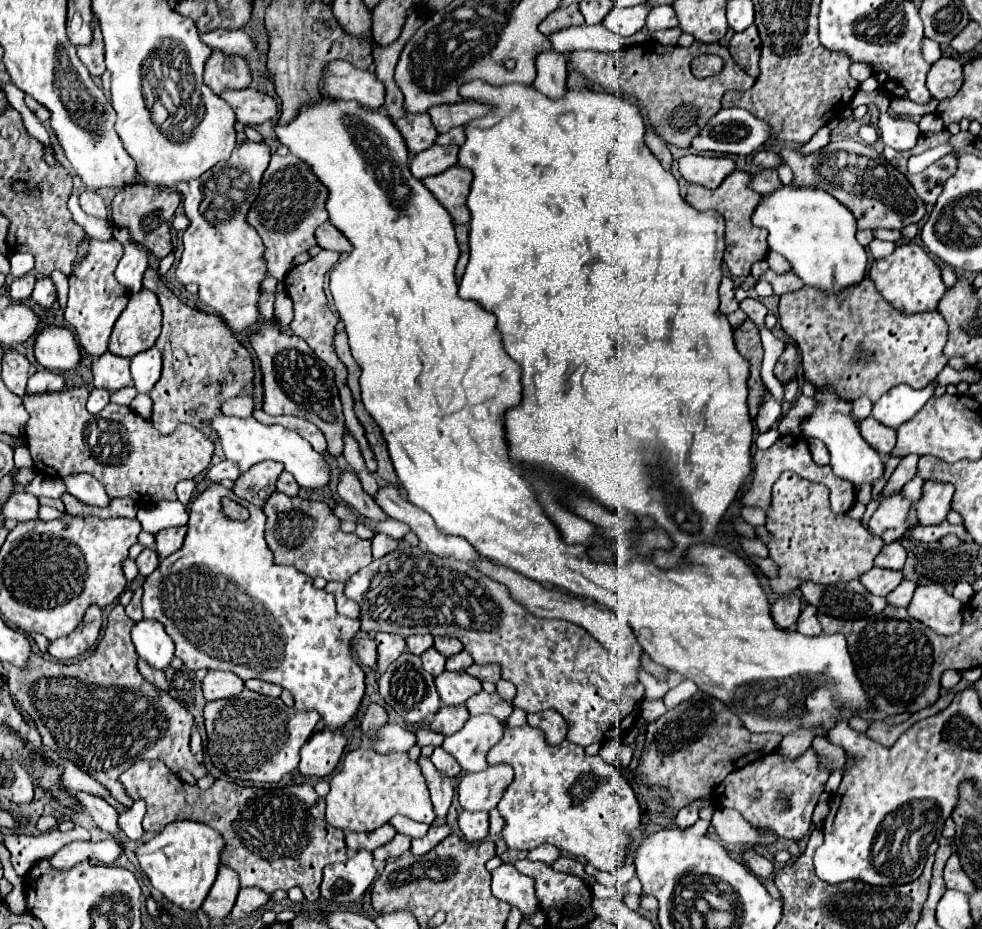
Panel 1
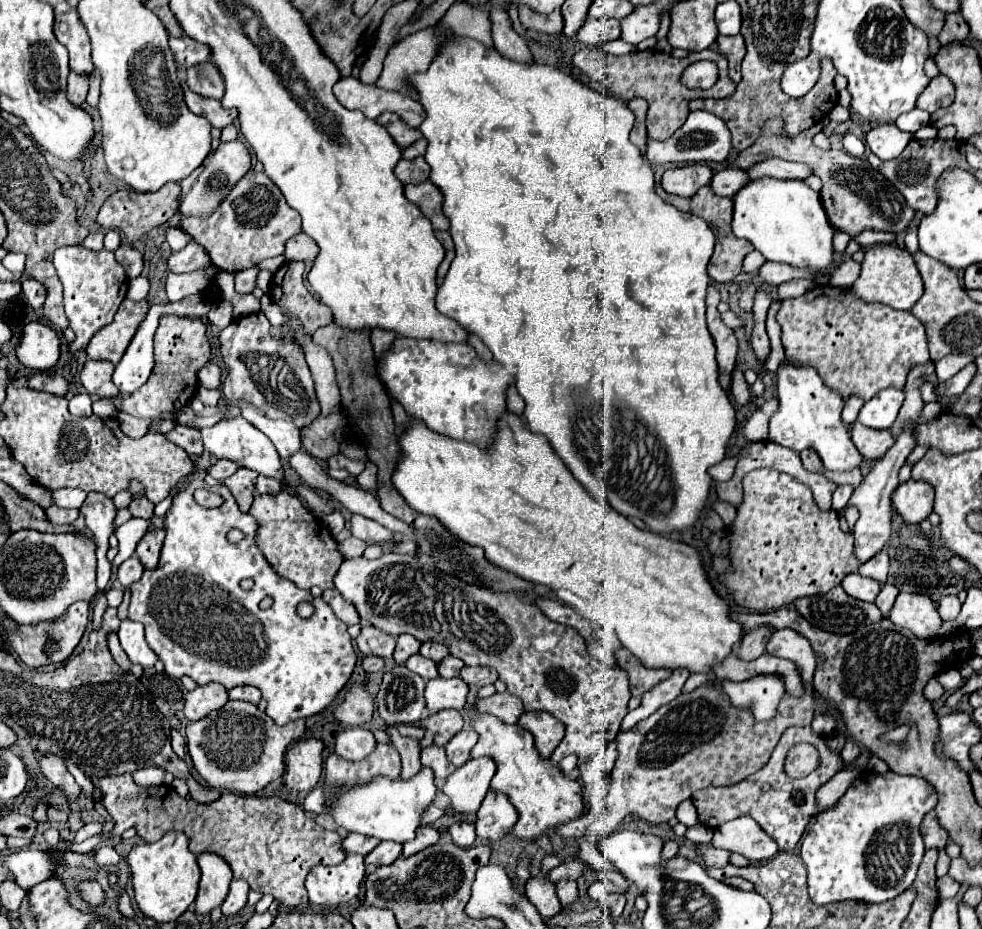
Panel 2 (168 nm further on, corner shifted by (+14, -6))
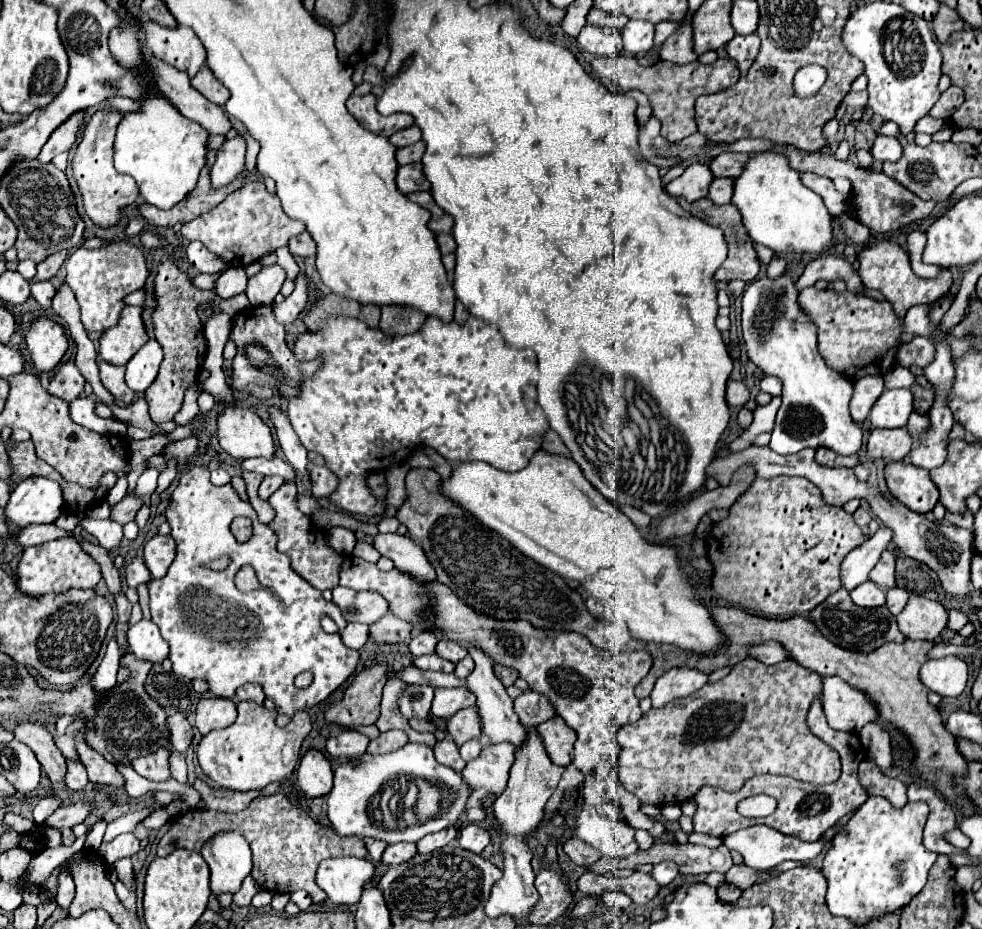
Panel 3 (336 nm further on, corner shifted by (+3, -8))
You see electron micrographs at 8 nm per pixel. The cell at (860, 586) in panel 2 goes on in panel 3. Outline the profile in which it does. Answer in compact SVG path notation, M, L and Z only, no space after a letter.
M869 580L859 584L851 592L851 598L853 598L853 602L857 606L867 606L867 608L877 608L877 606L885 604L885 592L881 588L877 588L877 584L873 584Z

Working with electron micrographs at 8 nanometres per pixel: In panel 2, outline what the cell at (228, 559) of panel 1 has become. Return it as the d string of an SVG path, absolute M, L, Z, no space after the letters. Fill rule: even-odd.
M194 480L186 490L172 496L172 506L166 514L166 538L160 554L160 562L154 570L146 570L138 582L130 586L132 602L130 602L130 620L138 620L146 628L146 642L156 652L156 656L164 662L166 674L170 678L190 676L198 686L218 682L224 688L234 688L242 684L256 686L262 692L262 698L268 702L266 714L278 724L292 722L296 718L308 718L320 710L324 710L336 694L346 686L354 666L356 652L352 646L352 638L346 632L346 624L338 622L330 606L322 598L314 598L308 590L298 588L294 582L278 576L264 554L256 546L256 530L258 522L240 512L236 498L230 490L220 482L218 494L222 494L222 508L202 508L194 500L194 490L204 486L204 480ZM238 528L244 532L244 538L236 544L228 542L226 534ZM242 580L254 580L250 590L240 588ZM264 598L272 598L272 606L268 610L260 608ZM300 602L312 602L316 606L316 614L310 620L302 620L296 614L296 606Z

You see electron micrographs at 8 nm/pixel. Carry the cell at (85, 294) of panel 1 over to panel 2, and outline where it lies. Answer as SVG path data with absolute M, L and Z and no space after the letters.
M62 246L54 252L54 266L58 278L64 286L64 310L70 322L70 328L76 334L76 340L70 344L72 352L80 352L88 346L90 338L106 324L114 320L114 314L122 300L126 298L128 276L122 264L116 262L114 252L100 250L92 252L84 246Z

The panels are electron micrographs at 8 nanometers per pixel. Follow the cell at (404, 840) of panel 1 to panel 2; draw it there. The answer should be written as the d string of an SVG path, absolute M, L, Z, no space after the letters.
M380 842L368 856L366 856L366 864L374 864L374 866L384 866L384 864L392 864L402 852L402 844L394 844L394 842Z

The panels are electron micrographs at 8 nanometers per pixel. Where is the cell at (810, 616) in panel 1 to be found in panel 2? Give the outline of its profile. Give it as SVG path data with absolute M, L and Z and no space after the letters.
M786 628L776 630L766 644L766 652L770 656L786 658L798 664L798 668L802 670L802 682L807 686L813 686L812 674L816 668L816 654L810 648L810 642L802 638L798 632L786 630Z

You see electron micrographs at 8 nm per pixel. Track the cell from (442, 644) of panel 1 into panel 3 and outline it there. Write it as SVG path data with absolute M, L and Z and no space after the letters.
M441 640L439 644L437 644L437 650L435 650L441 658L445 658L445 660L449 660L449 662L453 662L453 664L457 664L459 660L463 660L469 652L467 652L467 648L463 648L461 644L457 644L457 642L451 642L451 640Z

